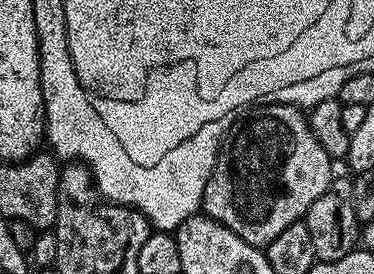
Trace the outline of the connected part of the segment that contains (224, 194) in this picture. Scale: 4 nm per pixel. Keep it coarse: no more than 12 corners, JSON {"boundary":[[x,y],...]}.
{"boundary":[[294,103],[230,132],[202,210],[263,249],[331,186]]}

